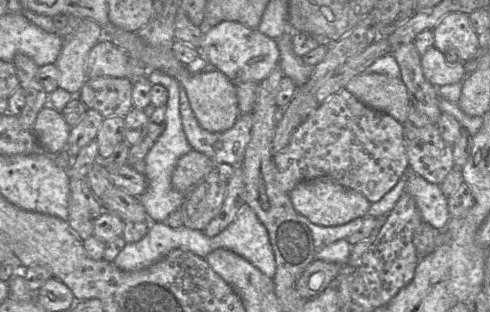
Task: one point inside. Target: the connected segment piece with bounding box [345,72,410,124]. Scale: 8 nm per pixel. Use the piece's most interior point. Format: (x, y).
(386, 94)

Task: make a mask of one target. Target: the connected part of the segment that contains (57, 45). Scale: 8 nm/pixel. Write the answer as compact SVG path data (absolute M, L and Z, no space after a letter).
M7 12L6 20L11 20L19 39L19 54L30 57L38 67L55 64L64 45L62 36L42 30L19 13Z

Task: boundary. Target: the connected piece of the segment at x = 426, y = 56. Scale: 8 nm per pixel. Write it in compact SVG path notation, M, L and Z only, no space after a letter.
M434 46L421 55L423 74L427 81L435 87L461 83L466 77L465 62L458 61L454 65L447 65L444 55Z

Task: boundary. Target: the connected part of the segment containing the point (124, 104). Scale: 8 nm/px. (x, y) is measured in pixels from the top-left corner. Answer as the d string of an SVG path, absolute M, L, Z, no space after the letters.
M101 76L87 79L76 97L104 118L125 117L133 108L132 89L133 80L129 78Z

